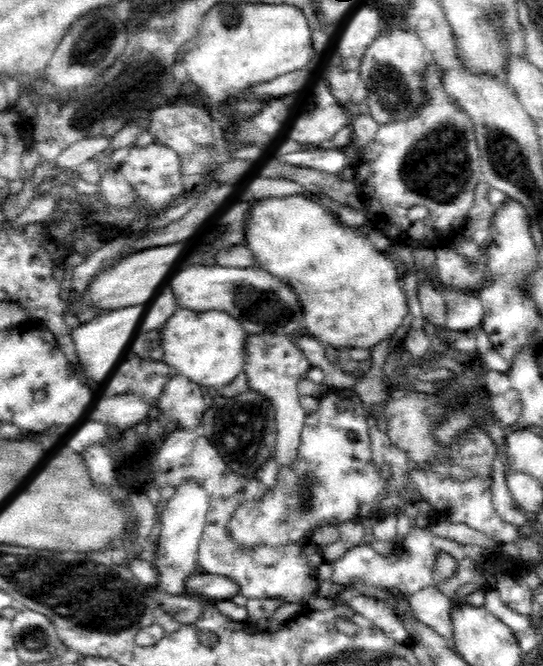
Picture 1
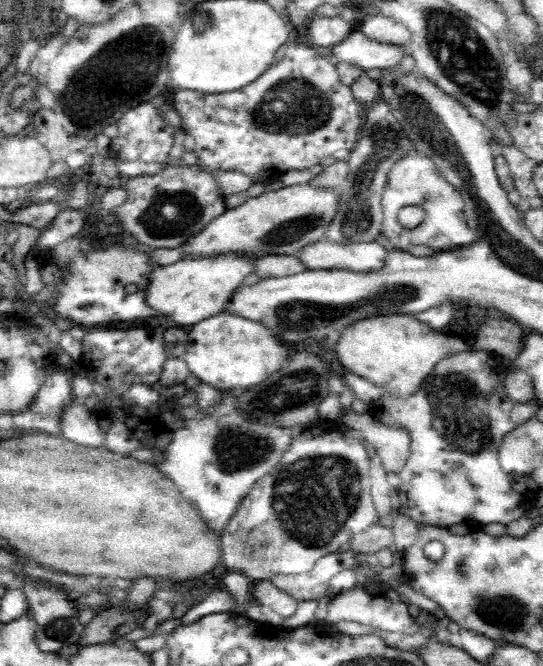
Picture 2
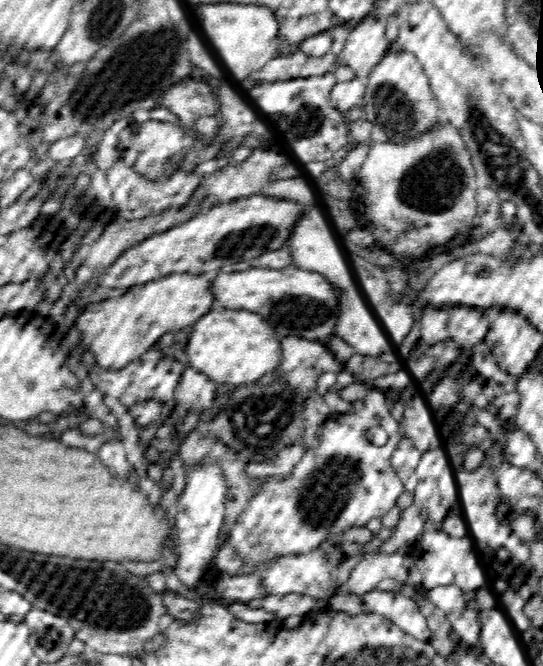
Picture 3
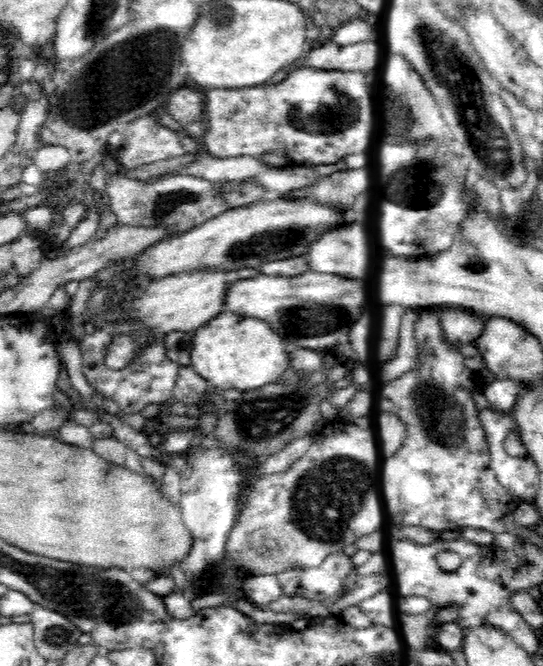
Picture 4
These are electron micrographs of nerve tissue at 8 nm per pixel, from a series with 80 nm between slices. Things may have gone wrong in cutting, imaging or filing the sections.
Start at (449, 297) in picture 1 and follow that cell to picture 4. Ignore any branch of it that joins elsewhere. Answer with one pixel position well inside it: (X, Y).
(461, 327)

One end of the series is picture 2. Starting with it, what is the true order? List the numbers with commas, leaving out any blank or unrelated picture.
2, 4, 3, 1

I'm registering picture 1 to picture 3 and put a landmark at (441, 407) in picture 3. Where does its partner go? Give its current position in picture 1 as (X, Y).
(446, 397)

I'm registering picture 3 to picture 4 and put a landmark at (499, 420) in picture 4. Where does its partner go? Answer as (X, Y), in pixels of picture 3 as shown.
(507, 423)

